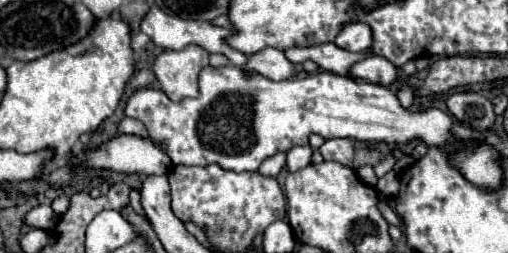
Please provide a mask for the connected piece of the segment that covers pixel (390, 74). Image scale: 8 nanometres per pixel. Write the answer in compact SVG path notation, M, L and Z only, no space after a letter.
M368 56L354 66L350 66L350 76L358 80L368 80L374 84L390 86L398 78L398 68L382 56Z

